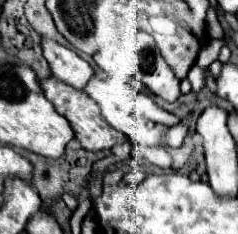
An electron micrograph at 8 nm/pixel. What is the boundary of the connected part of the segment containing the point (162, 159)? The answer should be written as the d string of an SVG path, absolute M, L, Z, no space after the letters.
M134 144L132 154L146 158L150 164L160 166L160 168L170 168L172 166L172 158L170 158L168 152L164 152L164 148L146 148L146 146Z

